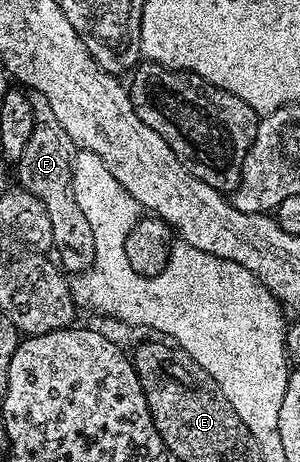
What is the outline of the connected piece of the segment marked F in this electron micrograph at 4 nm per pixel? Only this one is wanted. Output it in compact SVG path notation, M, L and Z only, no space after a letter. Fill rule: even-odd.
M31 93L34 106L34 131L26 144L25 153L16 162L18 168L19 187L29 191L40 199L50 216L53 226L52 247L57 253L64 255L64 263L68 264L67 273L87 273L96 263L96 246L92 243L88 224L84 221L82 211L72 196L72 172L75 164L76 144L62 129L58 118L54 118L54 110L50 110L50 102L42 98L42 94Z

